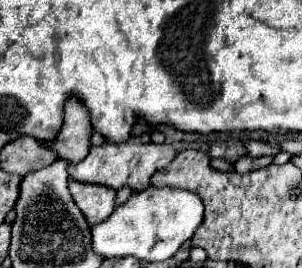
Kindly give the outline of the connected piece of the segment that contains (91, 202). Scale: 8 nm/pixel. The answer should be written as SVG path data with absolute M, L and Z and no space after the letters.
M70 178L68 190L90 226L104 222L114 212L116 190L112 188L98 186L98 184L82 184Z

